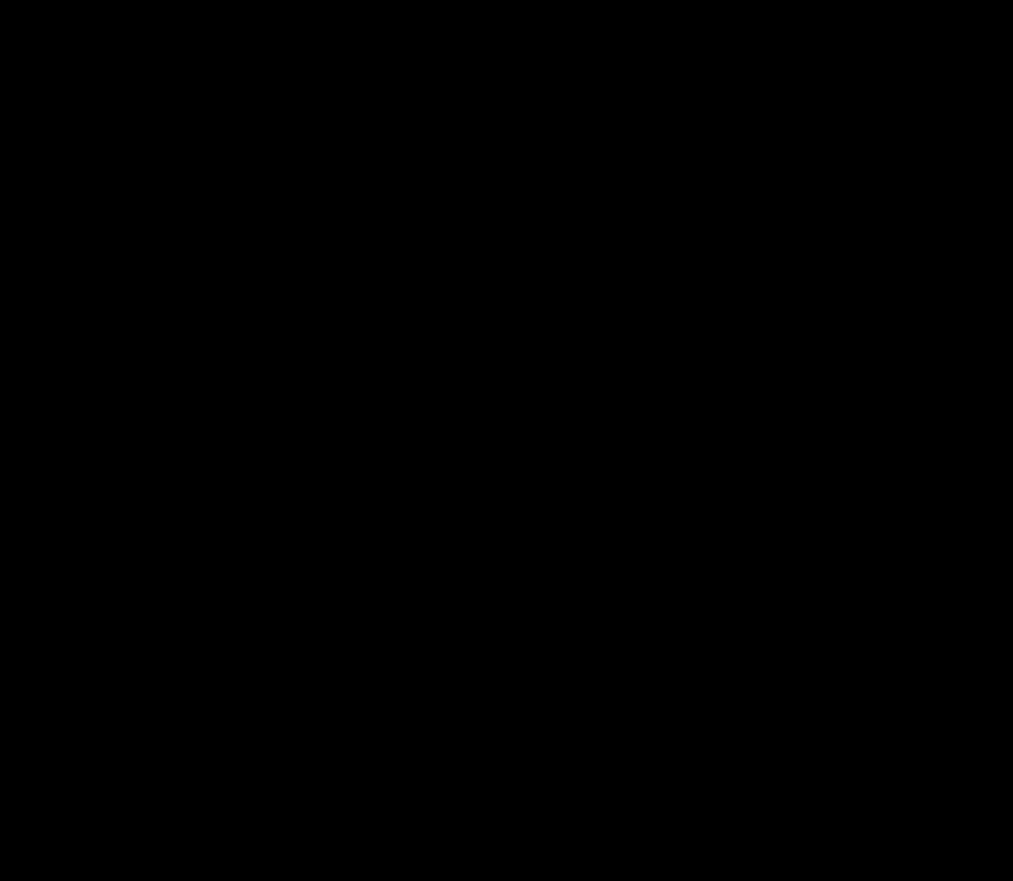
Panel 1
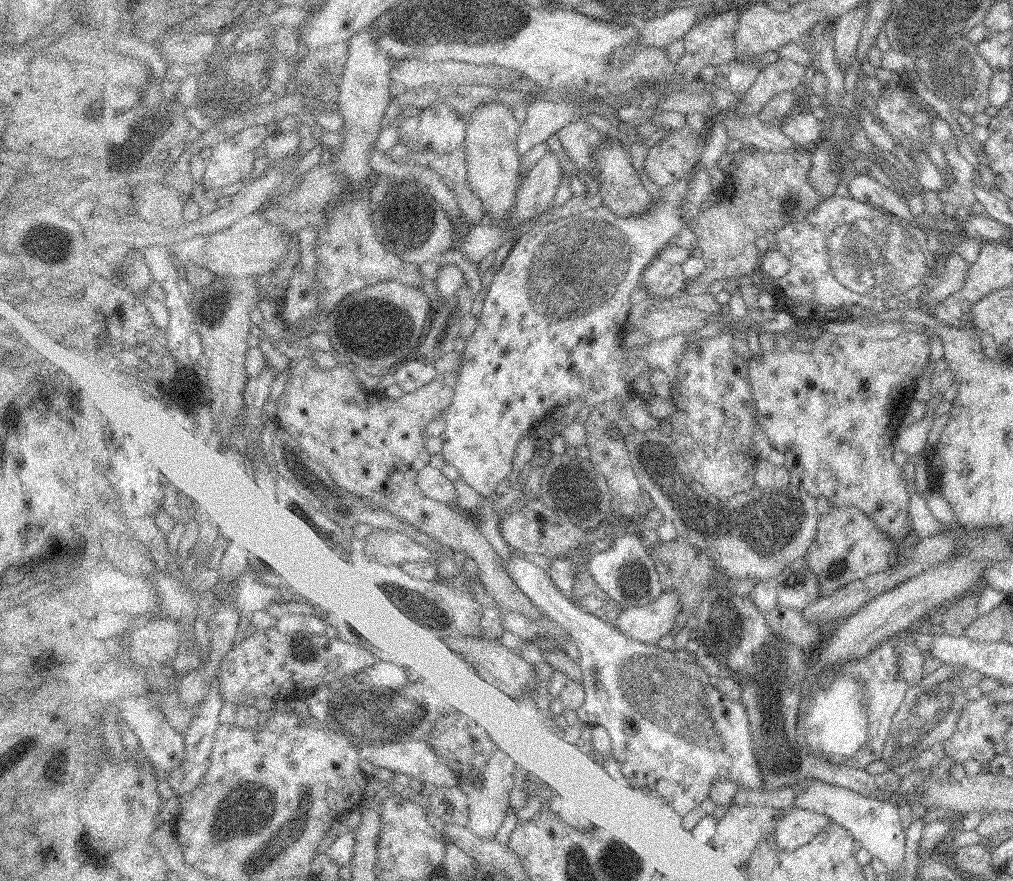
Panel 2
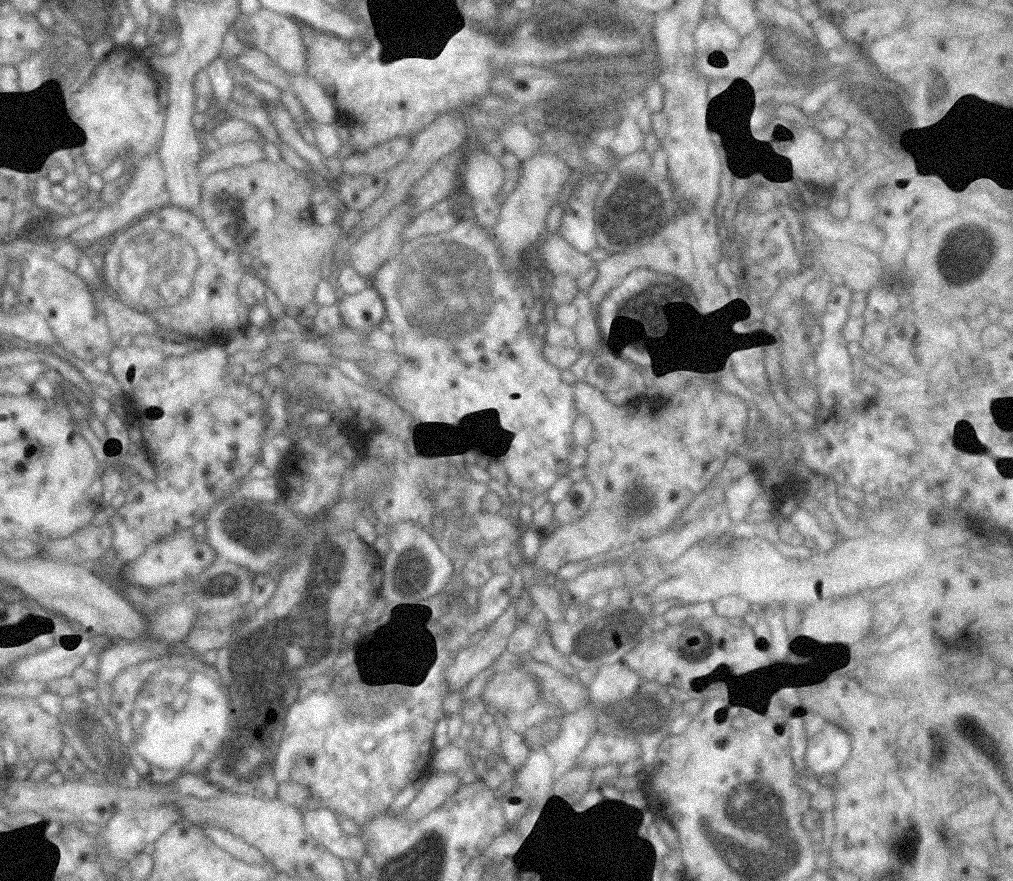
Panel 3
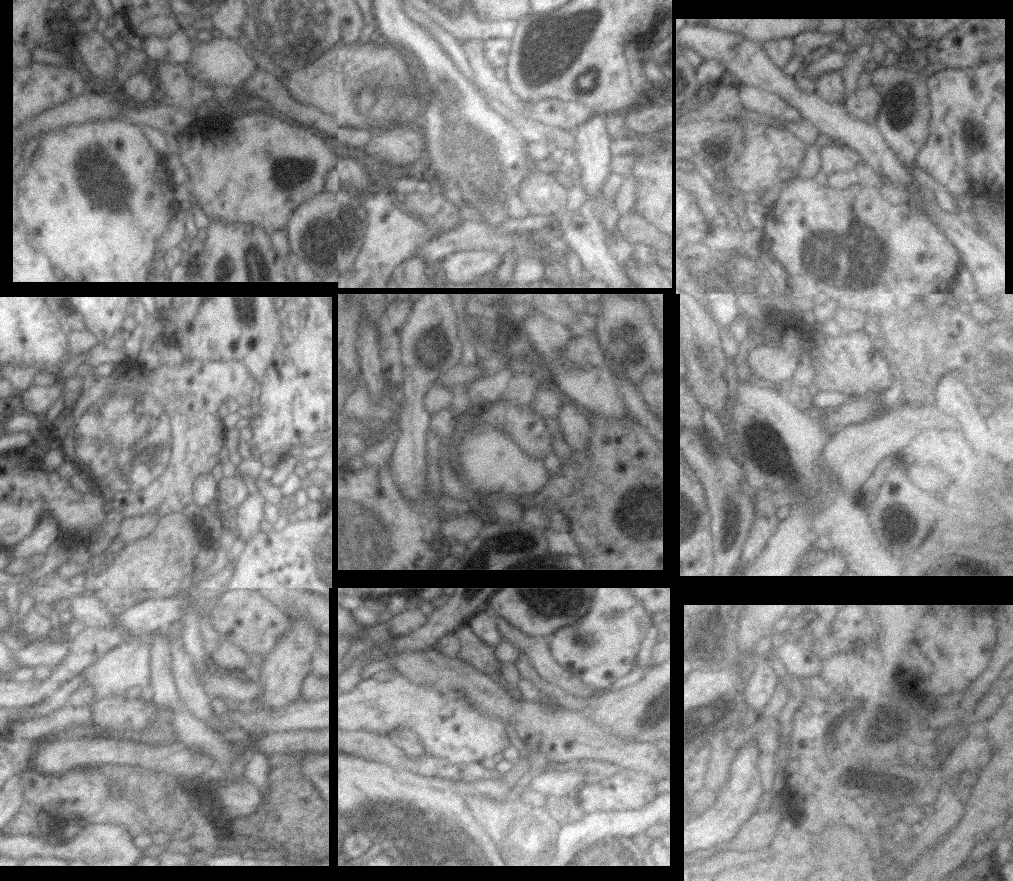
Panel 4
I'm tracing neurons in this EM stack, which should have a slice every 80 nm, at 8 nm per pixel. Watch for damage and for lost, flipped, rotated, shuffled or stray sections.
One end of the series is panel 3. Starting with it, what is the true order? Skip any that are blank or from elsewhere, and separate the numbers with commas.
3, 2, 4

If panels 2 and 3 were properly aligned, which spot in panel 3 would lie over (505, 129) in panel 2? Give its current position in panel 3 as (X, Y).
(535, 136)

